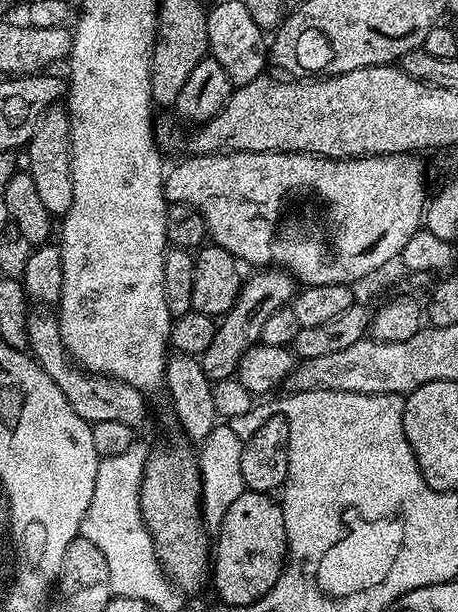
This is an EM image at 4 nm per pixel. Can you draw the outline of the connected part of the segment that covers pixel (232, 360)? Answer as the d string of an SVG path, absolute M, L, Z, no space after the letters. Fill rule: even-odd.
M263 268L252 274L255 275L248 282L246 279L240 285L239 295L233 308L229 308L229 312L222 315L209 348L205 348L205 352L201 355L205 376L213 384L230 379L236 373L241 356L245 356L245 352L259 342L261 327L265 324L265 320L269 320L273 312L288 305L297 293L295 279L286 272Z

